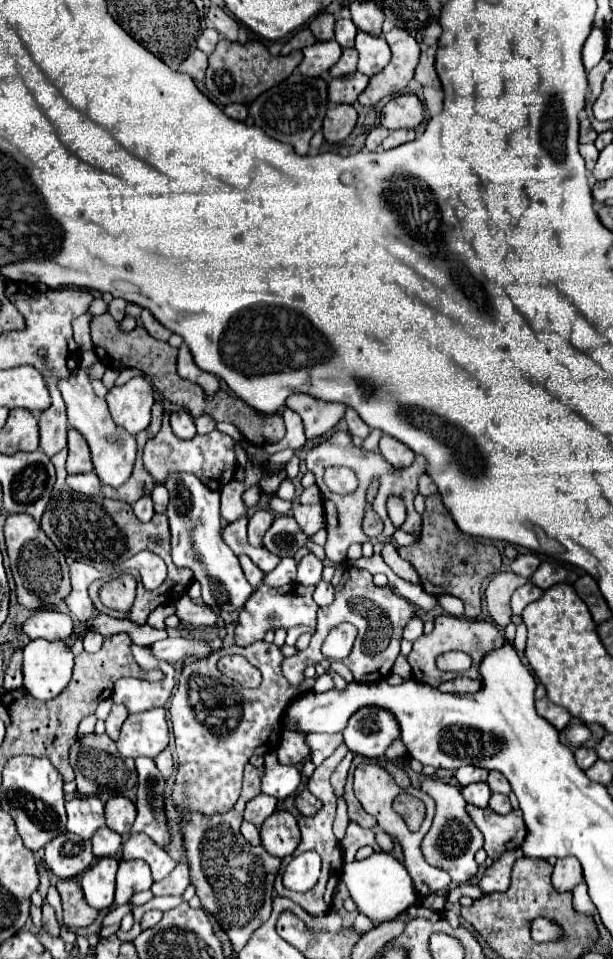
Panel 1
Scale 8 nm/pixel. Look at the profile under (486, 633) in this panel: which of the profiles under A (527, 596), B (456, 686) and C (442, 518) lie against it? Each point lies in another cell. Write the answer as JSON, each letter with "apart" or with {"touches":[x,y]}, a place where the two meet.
{"A":"apart","B":{"touches":[448,680]},"C":{"touches":[471,619]}}

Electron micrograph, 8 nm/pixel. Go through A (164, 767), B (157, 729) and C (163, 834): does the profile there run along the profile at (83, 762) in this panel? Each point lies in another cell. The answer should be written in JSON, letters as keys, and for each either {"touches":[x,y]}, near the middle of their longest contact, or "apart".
{"A":"apart","B":{"touches":[121,753]},"C":{"touches":[136,773]}}

